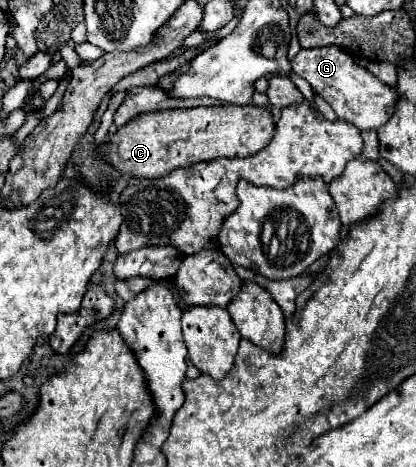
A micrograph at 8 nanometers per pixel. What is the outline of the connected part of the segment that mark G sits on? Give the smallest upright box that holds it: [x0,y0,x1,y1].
[292,45,400,131]

